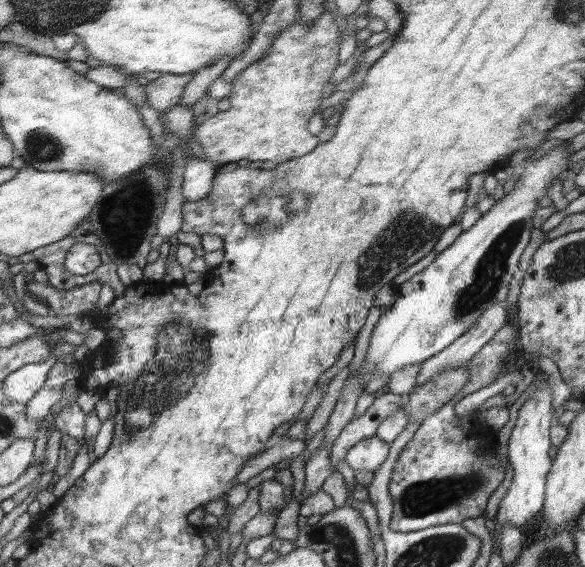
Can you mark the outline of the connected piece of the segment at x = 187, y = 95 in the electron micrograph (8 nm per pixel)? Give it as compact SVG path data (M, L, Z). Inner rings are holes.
M222 56L213 64L199 68L199 71L193 74L189 84L185 86L180 105L189 108L193 107L201 97L205 96L205 93L209 92L210 86L221 76L221 73L229 66L232 60L233 58L230 58L230 56Z

